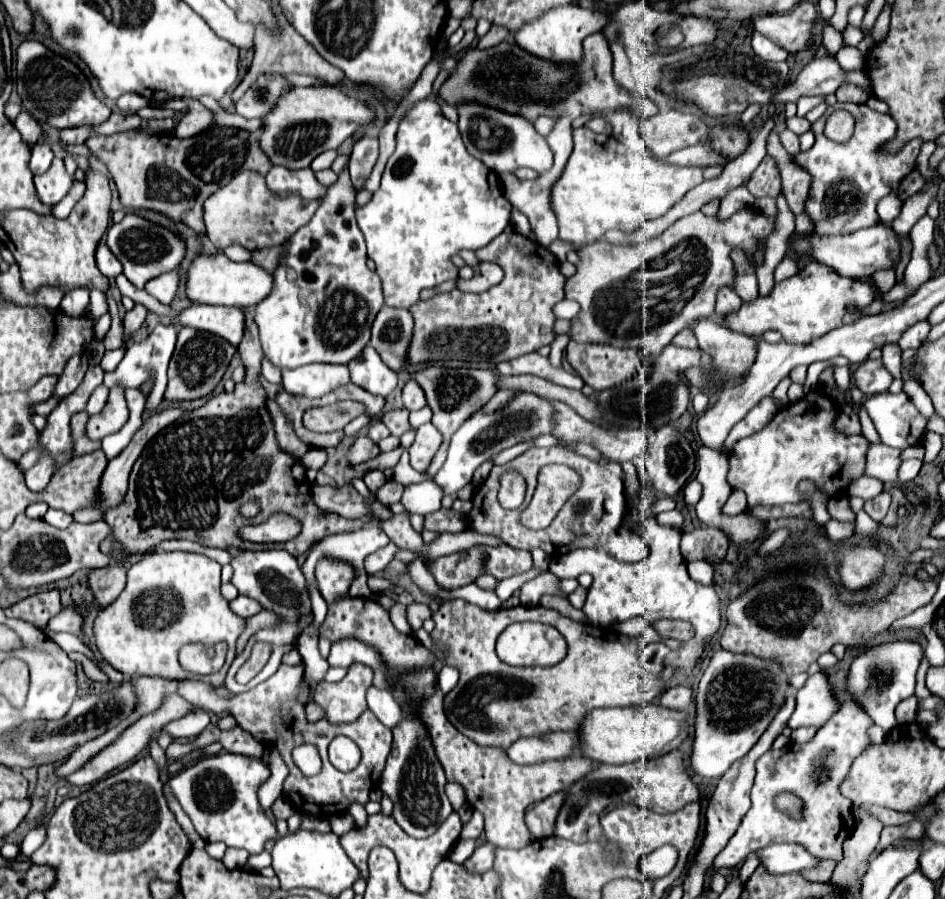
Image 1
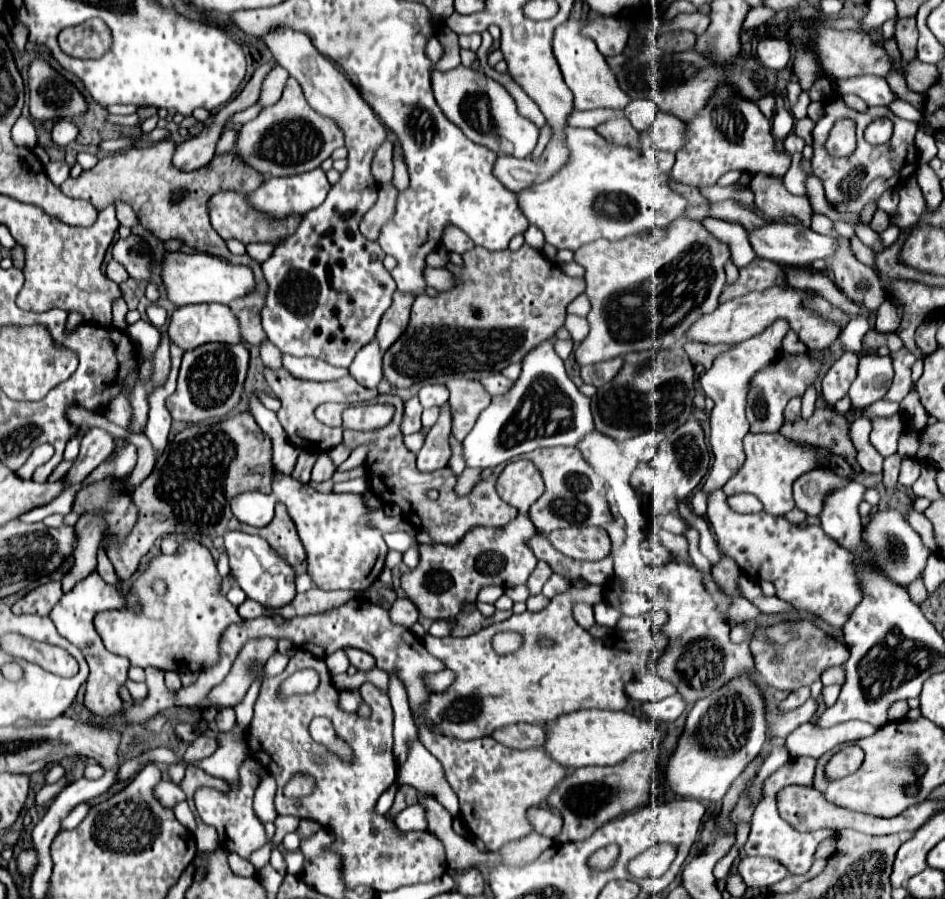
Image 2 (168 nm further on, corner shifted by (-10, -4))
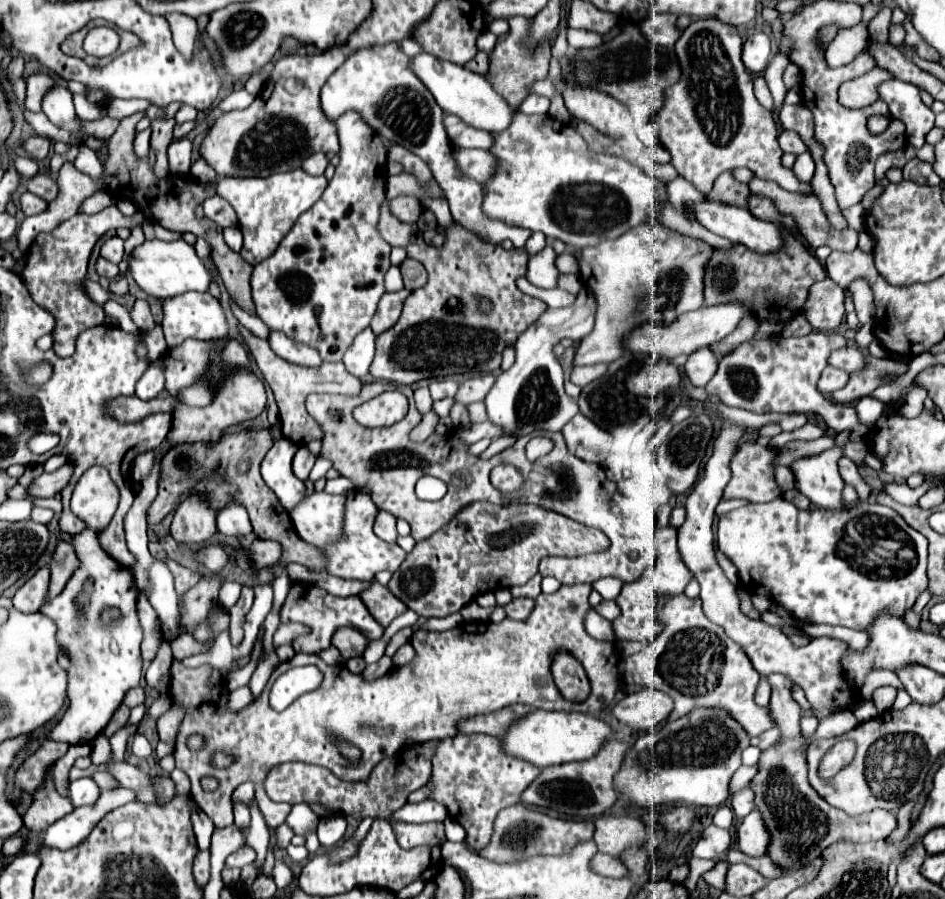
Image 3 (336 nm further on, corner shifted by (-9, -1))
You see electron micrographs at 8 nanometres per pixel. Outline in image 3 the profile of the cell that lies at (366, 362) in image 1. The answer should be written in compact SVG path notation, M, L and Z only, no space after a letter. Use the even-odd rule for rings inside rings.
M363 329L349 347L349 353L345 353L343 363L351 375L365 377L369 375L373 357L375 357L375 335L371 329Z

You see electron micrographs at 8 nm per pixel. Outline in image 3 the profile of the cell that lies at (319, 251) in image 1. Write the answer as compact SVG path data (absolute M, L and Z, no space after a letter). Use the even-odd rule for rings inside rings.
M347 111L337 117L335 127L341 141L341 161L335 169L333 179L329 181L317 205L307 209L301 219L297 219L293 229L279 243L277 251L267 257L267 261L257 263L251 275L253 301L259 319L269 329L283 331L289 339L317 349L325 361L341 361L355 335L369 327L379 299L385 293L385 273L391 267L391 245L383 241L375 231L379 207L381 201L385 201L387 183L387 175L381 173L381 169L385 169L387 165L387 149L383 145L383 139L371 125L365 125L363 117L357 111Z

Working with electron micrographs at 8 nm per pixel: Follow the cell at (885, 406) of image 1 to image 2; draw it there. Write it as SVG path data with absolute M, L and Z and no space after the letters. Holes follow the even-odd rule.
M894 414L892 418L878 418L872 422L872 434L870 444L880 452L880 456L892 456L898 448L900 432L904 432L906 422L900 414Z

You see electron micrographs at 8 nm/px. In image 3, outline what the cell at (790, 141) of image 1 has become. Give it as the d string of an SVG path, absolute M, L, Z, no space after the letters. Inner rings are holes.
M783 131L779 135L779 145L785 153L793 153L793 155L799 155L799 153L807 151L805 143L801 141L801 137L795 131Z

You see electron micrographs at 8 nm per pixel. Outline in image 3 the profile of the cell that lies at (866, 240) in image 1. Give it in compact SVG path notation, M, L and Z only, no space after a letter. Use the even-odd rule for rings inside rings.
M705 201L705 203L697 205L695 217L703 227L713 231L715 235L727 237L733 243L741 243L741 245L745 245L747 249L751 249L755 253L761 253L761 255L765 253L767 255L767 253L777 253L785 247L785 237L783 237L779 225L771 223L771 221L757 219L755 215L749 213L749 209L735 207L735 205L725 205L725 203L717 203L717 201Z

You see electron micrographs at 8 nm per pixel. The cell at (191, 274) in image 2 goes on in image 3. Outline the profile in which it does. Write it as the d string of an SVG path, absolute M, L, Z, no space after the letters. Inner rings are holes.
M183 239L179 241L145 241L143 245L135 247L129 259L129 273L137 281L137 285L151 297L157 299L169 299L183 295L187 291L199 291L205 293L211 287L211 273L205 267L205 263L195 255L195 249L185 243Z

